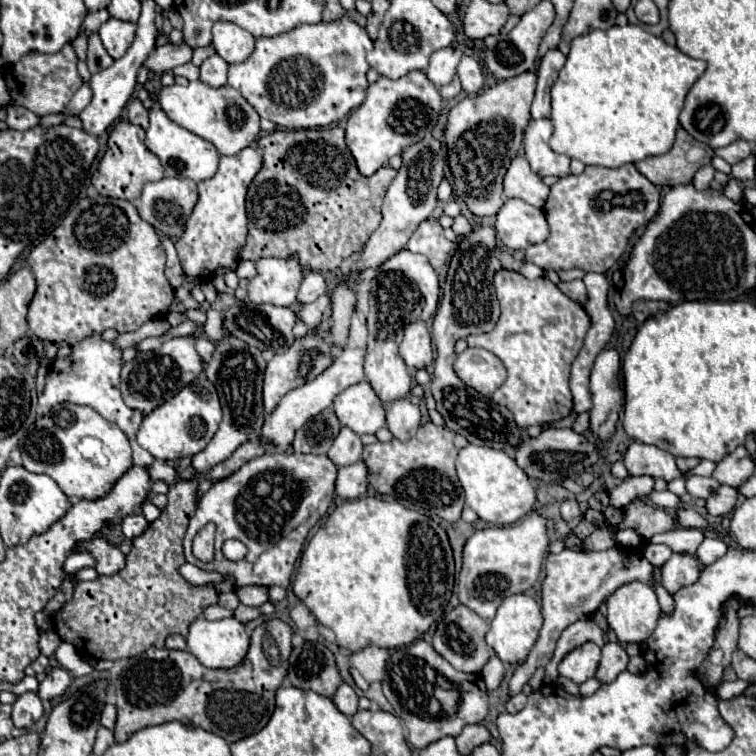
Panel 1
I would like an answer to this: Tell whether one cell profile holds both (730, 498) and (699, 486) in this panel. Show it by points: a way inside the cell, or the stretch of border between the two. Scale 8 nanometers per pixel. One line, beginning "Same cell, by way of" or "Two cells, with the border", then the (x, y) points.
Two cells, with the border (703, 501), (705, 499), (708, 499), (715, 491), (718, 491), (718, 488), (721, 485)

